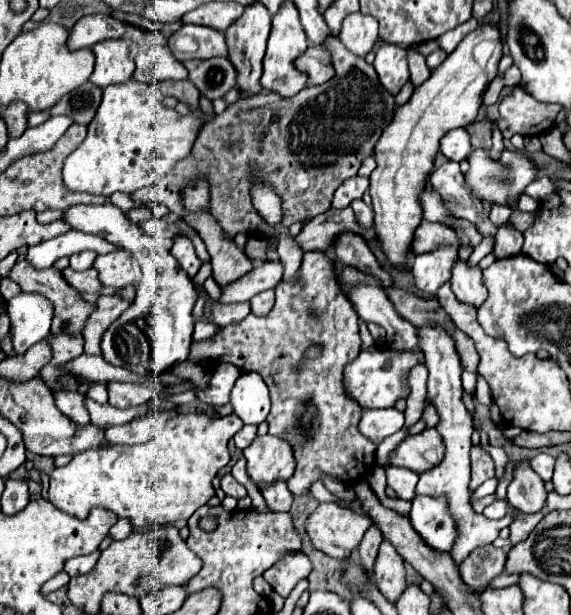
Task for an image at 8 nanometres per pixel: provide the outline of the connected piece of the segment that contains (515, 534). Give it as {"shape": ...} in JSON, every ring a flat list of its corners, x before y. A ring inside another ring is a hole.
{"shape":[[517,512,515,522,509,526,509,530,511,530,509,540,513,544,519,544,521,540,525,540,541,518,543,518,543,512,537,512,537,514,521,514,521,512]]}

